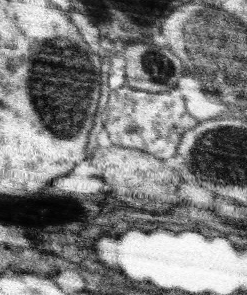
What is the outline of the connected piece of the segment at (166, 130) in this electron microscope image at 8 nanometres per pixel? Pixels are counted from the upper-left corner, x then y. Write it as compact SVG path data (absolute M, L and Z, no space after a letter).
M123 85L110 90L104 128L112 144L147 151L164 160L171 158L171 154L175 156L183 134L199 124L198 119L185 112L186 99L183 96L177 88L154 93Z

